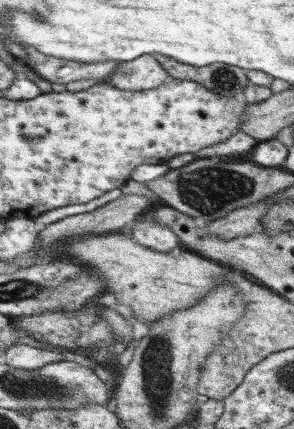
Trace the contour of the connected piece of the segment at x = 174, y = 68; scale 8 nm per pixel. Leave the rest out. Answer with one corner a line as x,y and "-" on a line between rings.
151,54
151,56
169,74
169,78
193,80
193,82
203,84
207,90
211,90
215,94
233,96
237,100
243,100
243,88
249,84
249,80
245,76
247,70
227,66
227,64
219,64
219,62
195,68
195,66
189,66
189,64
175,62
175,60
161,56
161,54

